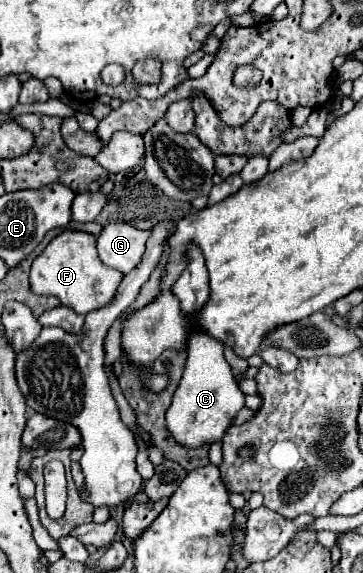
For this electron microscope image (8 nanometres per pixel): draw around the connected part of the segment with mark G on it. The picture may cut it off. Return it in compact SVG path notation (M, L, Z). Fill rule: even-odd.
M110 223L98 237L98 255L106 265L122 273L130 273L138 261L142 261L148 239L150 231L142 231L126 223Z

